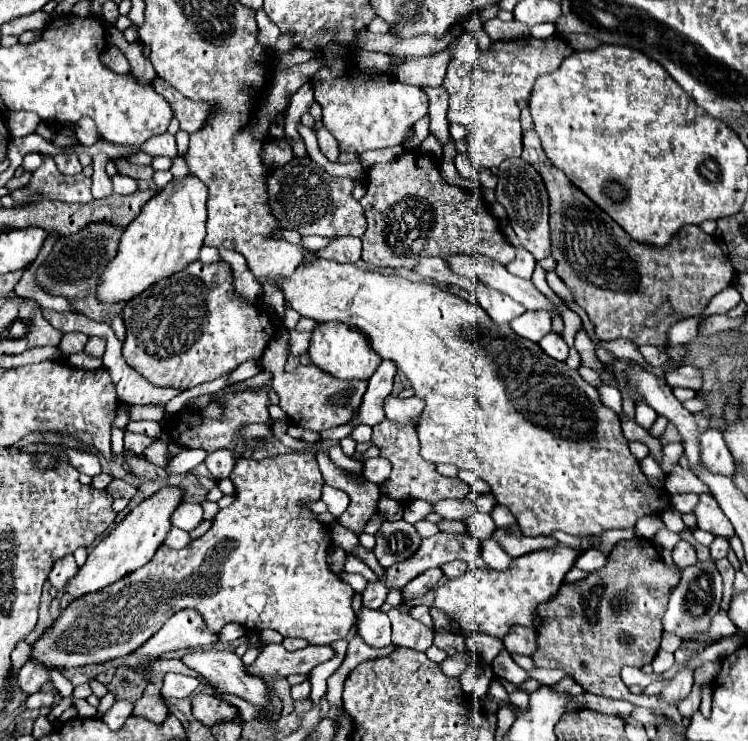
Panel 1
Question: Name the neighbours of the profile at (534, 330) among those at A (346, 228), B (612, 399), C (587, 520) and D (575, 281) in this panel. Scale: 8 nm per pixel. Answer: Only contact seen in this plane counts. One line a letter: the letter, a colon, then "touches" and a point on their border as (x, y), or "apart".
A: apart
B: apart
C: touches (521, 336)
D: apart

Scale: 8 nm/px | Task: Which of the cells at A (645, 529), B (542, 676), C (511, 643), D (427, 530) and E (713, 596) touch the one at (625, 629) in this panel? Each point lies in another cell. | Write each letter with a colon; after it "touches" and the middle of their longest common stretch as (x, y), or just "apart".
A: touches (642, 538)
B: touches (553, 668)
C: touches (537, 646)
D: apart
E: touches (668, 601)

